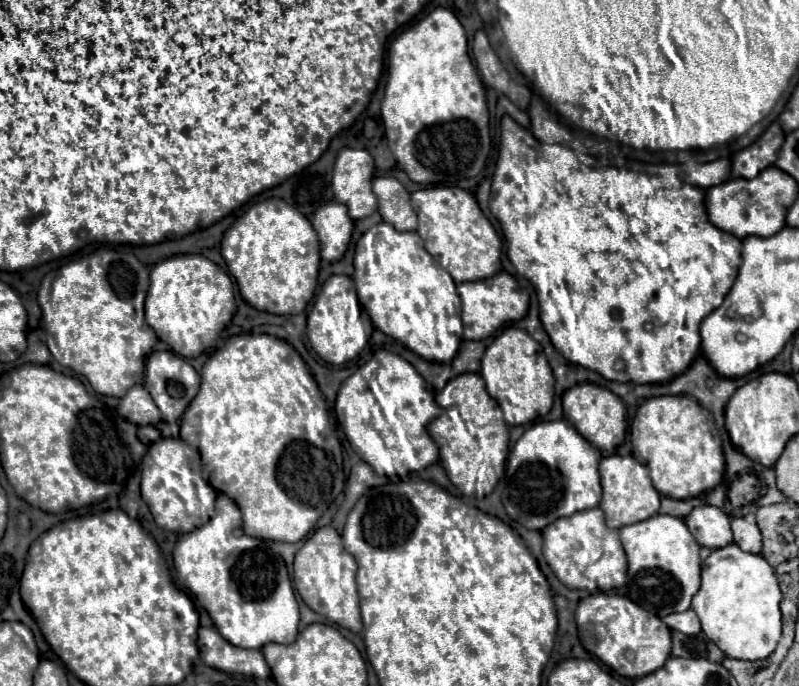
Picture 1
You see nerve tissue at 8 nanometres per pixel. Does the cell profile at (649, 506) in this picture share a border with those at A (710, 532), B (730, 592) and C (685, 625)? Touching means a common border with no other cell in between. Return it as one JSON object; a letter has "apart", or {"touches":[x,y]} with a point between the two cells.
{"A":"apart","B":"apart","C":"apart"}

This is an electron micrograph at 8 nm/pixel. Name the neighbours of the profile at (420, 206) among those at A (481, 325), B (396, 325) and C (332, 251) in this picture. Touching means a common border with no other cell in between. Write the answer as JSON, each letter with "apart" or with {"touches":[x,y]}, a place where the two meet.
{"A":{"touches":[480,279]},"B":{"touches":[433,257]},"C":"apart"}

